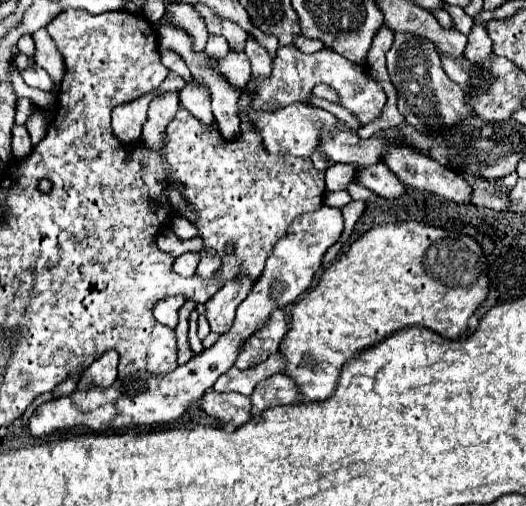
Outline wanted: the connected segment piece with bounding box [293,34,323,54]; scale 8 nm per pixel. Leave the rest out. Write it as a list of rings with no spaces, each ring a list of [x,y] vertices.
[[[302,34],[295,36],[293,44],[306,54],[309,54],[309,52],[317,52],[317,50],[321,50],[321,48],[323,48],[317,40],[309,40],[309,38],[305,38]]]

